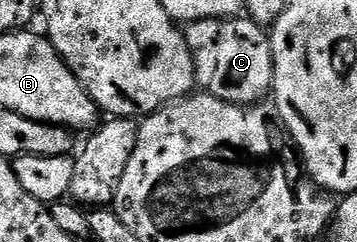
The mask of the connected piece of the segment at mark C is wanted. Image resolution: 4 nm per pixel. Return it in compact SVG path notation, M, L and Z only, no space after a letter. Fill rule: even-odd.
M247 16L211 18L187 23L183 36L192 53L201 91L239 106L251 106L269 97L274 76L274 56L269 31L261 23Z

